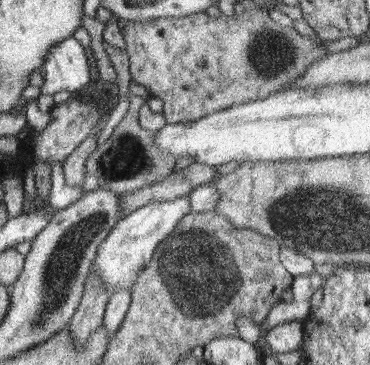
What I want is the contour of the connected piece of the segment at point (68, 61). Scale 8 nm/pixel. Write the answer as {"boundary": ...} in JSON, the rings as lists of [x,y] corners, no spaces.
{"boundary":[[[73,36],[50,47],[43,62],[46,74],[43,76],[42,94],[68,90],[76,95],[90,82],[90,66],[84,48]]]}

